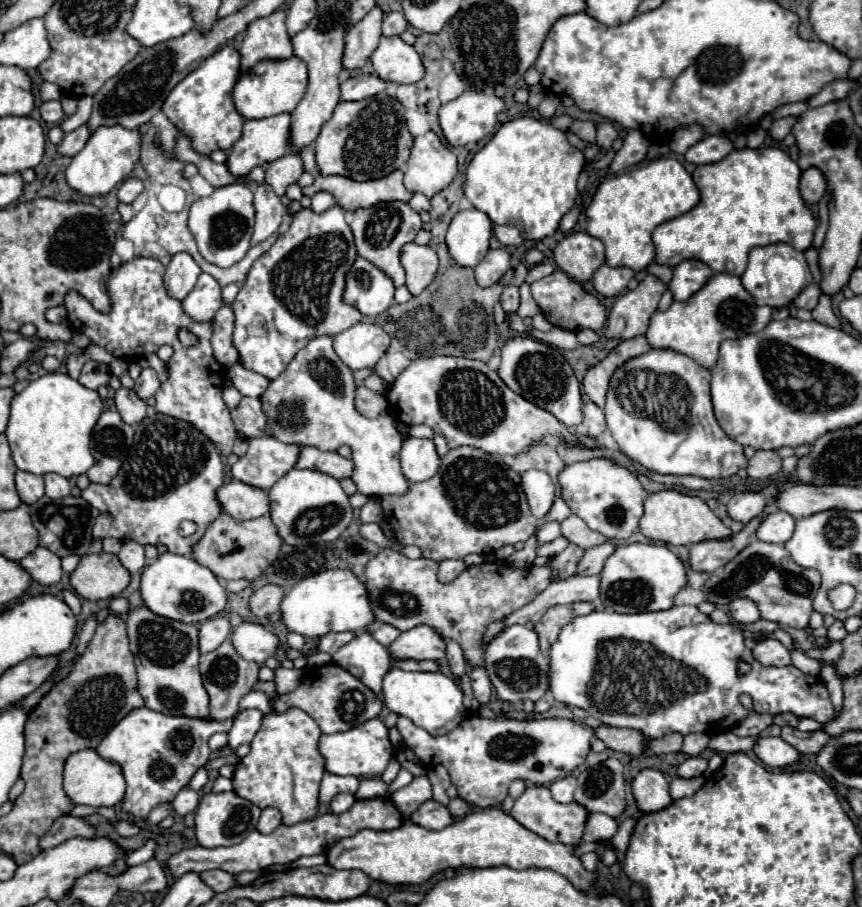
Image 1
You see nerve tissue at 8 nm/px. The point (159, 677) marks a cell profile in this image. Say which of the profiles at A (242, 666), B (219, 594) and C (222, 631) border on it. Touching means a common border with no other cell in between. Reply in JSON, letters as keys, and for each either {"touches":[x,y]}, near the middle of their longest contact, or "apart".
{"A":{"touches":[204,686]},"B":{"touches":[168,618]},"C":{"touches":[198,640]}}

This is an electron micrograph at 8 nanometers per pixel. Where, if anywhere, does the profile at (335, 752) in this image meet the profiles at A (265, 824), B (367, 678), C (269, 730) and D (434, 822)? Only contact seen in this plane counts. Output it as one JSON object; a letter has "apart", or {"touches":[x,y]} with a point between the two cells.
{"A":"apart","B":"apart","C":{"touches":[320,754]},"D":"apart"}

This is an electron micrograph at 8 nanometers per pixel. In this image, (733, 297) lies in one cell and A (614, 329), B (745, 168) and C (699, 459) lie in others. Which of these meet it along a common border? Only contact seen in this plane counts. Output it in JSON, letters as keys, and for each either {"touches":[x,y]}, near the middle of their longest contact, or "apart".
{"A":{"touches":[648,322]},"B":{"touches":[727,272]},"C":{"touches":[682,354]}}

